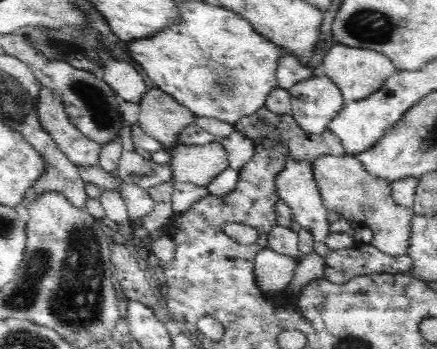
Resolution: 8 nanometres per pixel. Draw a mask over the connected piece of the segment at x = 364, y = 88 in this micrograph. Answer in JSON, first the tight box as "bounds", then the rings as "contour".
{"bounds":[321,44,398,102],"contour":[[[343,44],[331,47],[321,65],[324,69],[322,74],[330,77],[331,81],[339,86],[345,102],[359,101],[369,97],[369,95],[381,89],[388,77],[398,73],[393,62],[385,54],[369,51],[369,49],[355,49],[355,47]]]}

